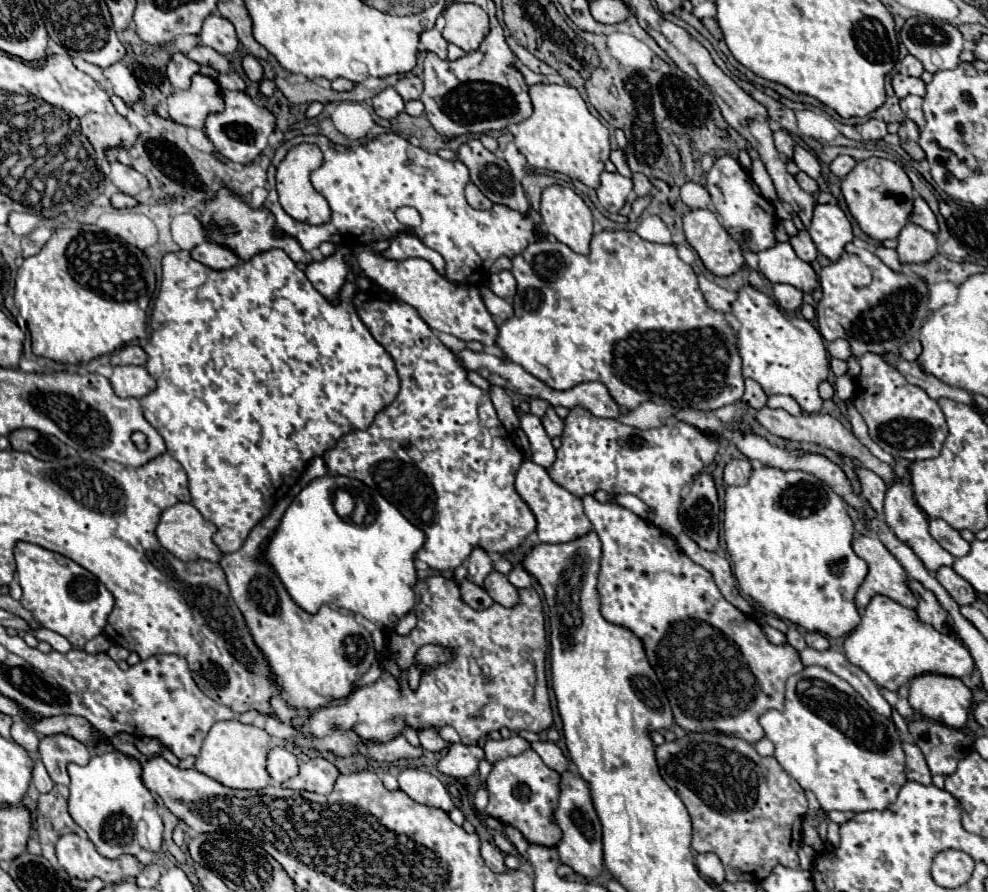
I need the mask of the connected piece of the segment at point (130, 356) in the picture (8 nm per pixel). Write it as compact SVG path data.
M124 346L118 356L114 354L112 356L112 364L116 366L116 360L118 364L138 364L138 366L144 366L148 362L148 354L140 348L140 346Z

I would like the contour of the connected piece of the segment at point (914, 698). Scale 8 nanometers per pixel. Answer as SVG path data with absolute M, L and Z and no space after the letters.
M920 674L908 682L908 690L910 690L908 702L914 712L920 712L928 720L942 722L950 728L962 728L966 724L972 694L970 694L970 688L964 686L964 682L960 678L942 676L942 674Z

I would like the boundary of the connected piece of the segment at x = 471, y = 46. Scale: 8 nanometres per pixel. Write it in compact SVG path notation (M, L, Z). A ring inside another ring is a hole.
M454 2L444 10L446 26L442 30L442 36L460 46L464 52L476 50L484 36L490 32L488 14L478 4L464 4Z

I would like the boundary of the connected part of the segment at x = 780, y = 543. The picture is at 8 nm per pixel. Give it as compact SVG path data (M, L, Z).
M758 466L752 470L748 482L744 486L728 486L726 488L726 498L724 498L724 536L726 536L726 550L734 562L734 576L740 584L740 590L754 598L756 604L766 612L766 614L778 614L782 620L788 620L792 624L798 624L810 632L820 632L828 638L844 638L848 632L856 630L856 624L860 624L860 614L854 604L854 596L862 584L862 580L868 574L868 566L862 558L858 558L852 550L852 520L846 510L846 502L834 492L832 486L822 482L818 476L804 472L804 470L780 470L772 466Z

